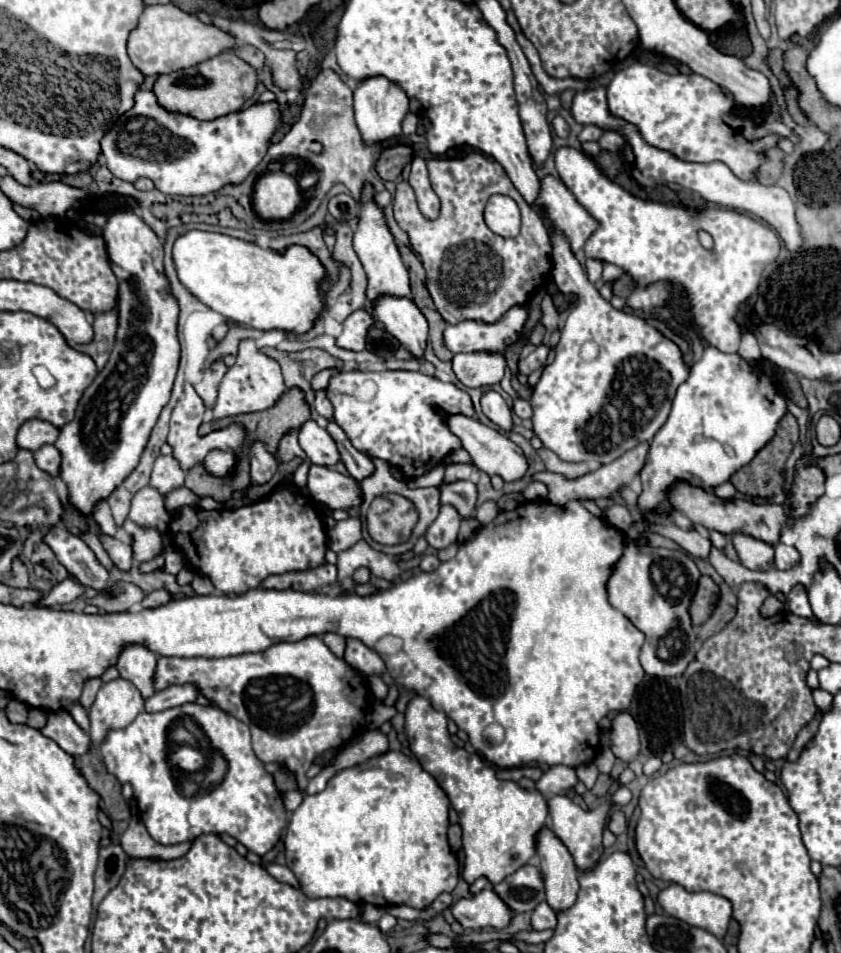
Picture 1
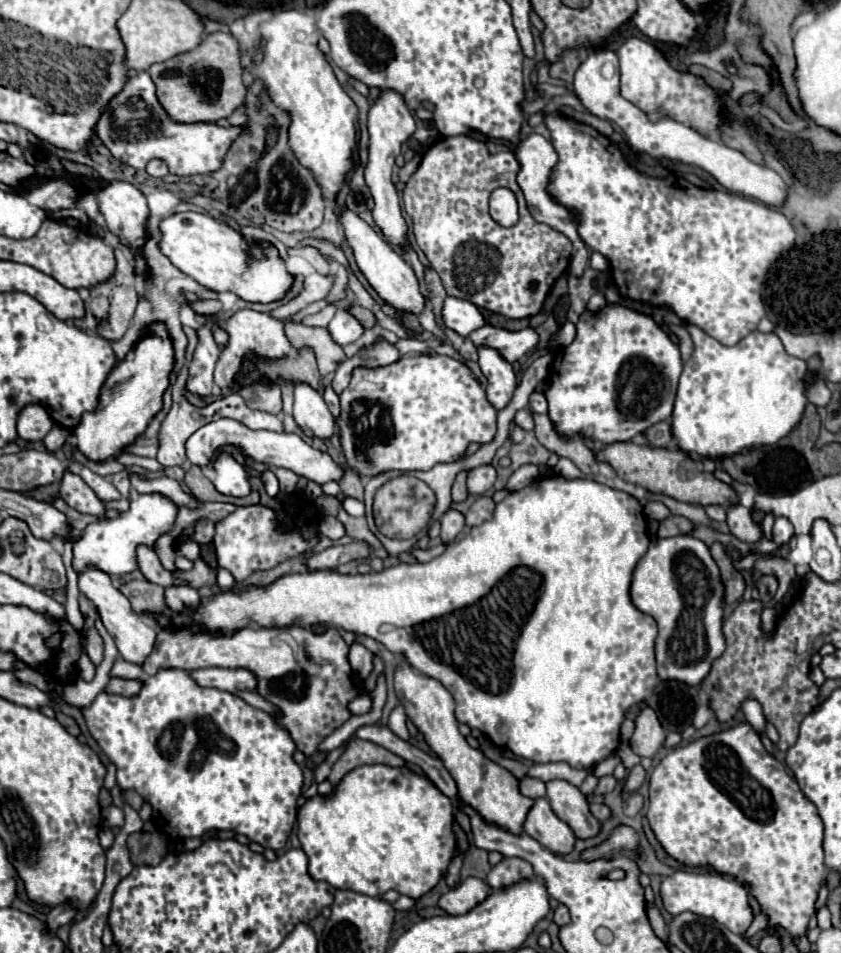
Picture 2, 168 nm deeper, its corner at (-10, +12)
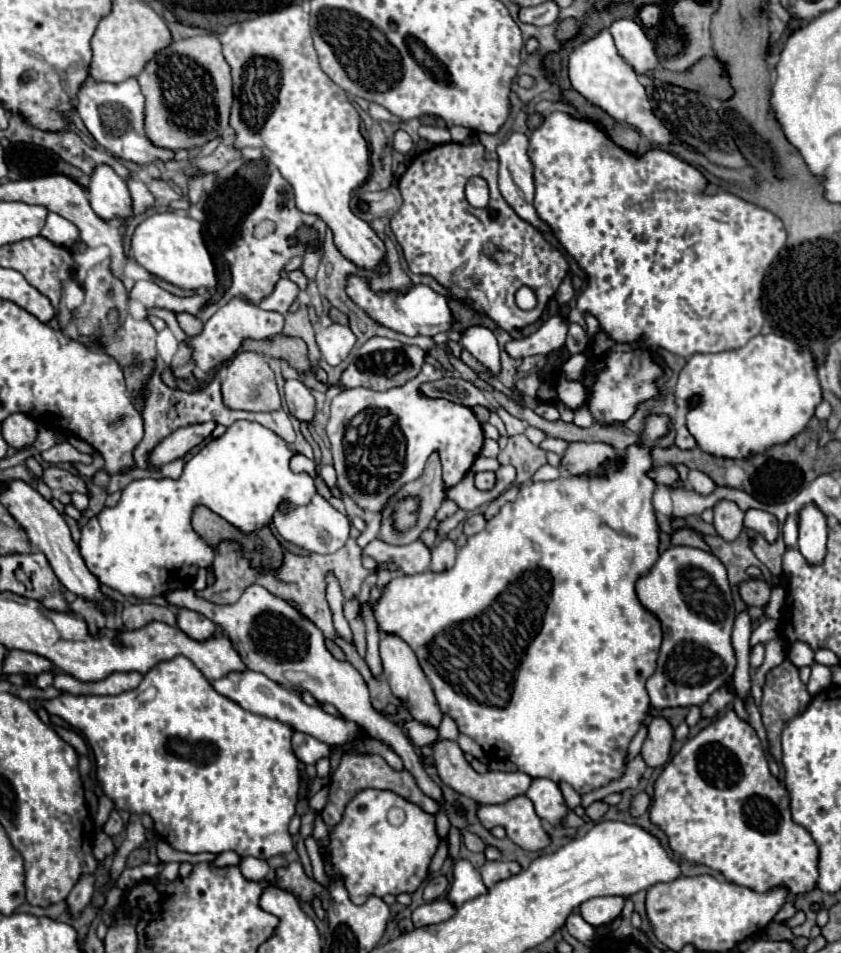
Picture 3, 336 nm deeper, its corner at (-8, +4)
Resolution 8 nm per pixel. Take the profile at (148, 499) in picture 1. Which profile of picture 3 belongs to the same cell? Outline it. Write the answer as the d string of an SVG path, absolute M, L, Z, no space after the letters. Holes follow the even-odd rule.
M237 420L233 422L223 436L207 442L199 452L195 452L183 466L179 478L141 478L129 482L121 500L113 508L103 508L97 516L89 518L89 522L81 528L79 552L91 570L93 576L101 580L101 584L121 592L123 596L135 596L141 600L149 600L153 596L163 596L171 590L189 588L195 580L199 568L211 566L213 550L195 534L191 528L193 508L205 506L211 512L219 514L231 526L241 530L243 534L253 534L261 528L269 528L273 524L273 514L279 512L281 504L287 502L289 508L305 506L315 496L313 478L305 472L293 472L289 468L291 458L297 450L289 448L289 444L277 436L273 430L249 422Z

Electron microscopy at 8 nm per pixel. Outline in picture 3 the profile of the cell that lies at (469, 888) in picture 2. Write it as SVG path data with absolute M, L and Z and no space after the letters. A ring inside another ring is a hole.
M435 900L415 908L411 914L411 920L415 928L421 928L421 926L445 922L447 918L451 918L451 914L455 914L455 906L451 906L447 900Z

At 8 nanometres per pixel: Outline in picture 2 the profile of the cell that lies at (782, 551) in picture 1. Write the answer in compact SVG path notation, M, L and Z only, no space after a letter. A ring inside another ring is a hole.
M777 518L775 526L773 526L773 542L783 546L793 538L793 524L787 518Z

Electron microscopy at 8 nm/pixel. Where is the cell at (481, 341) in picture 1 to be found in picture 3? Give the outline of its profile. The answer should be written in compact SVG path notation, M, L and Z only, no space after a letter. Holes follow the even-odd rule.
M349 274L345 278L347 296L377 324L401 332L405 336L433 336L439 332L447 332L453 324L453 316L447 306L447 298L431 290L423 284L413 284L407 292L373 292L369 288L369 280L365 276Z

